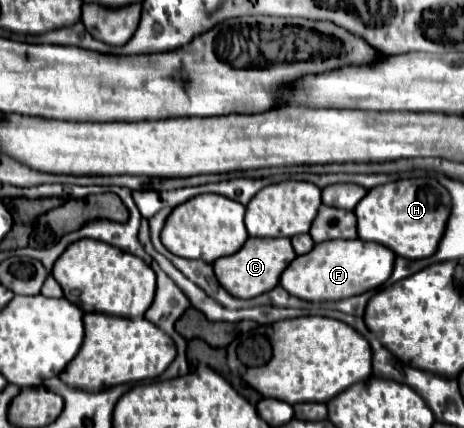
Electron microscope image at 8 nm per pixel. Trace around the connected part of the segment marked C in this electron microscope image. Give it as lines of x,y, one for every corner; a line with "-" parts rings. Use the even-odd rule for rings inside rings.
248,238
246,244
232,256
224,256
220,260
216,260
214,266
214,274
218,278
218,282
236,298
256,298
268,290
272,290
278,280
280,274
284,272
284,268
292,262
292,258
296,258
296,254
292,254
292,244
290,238

